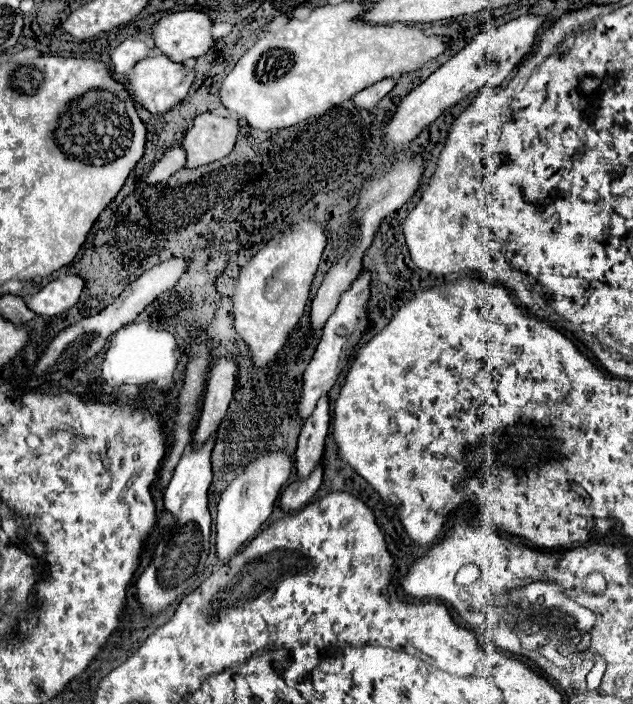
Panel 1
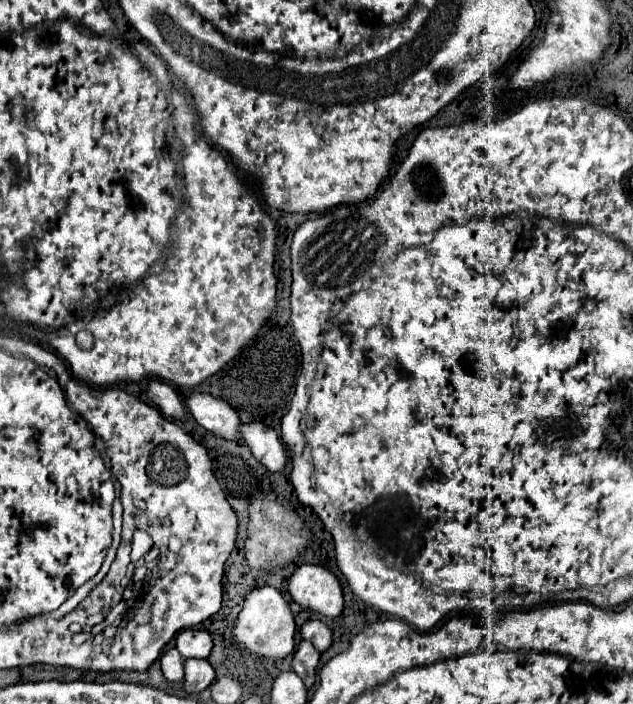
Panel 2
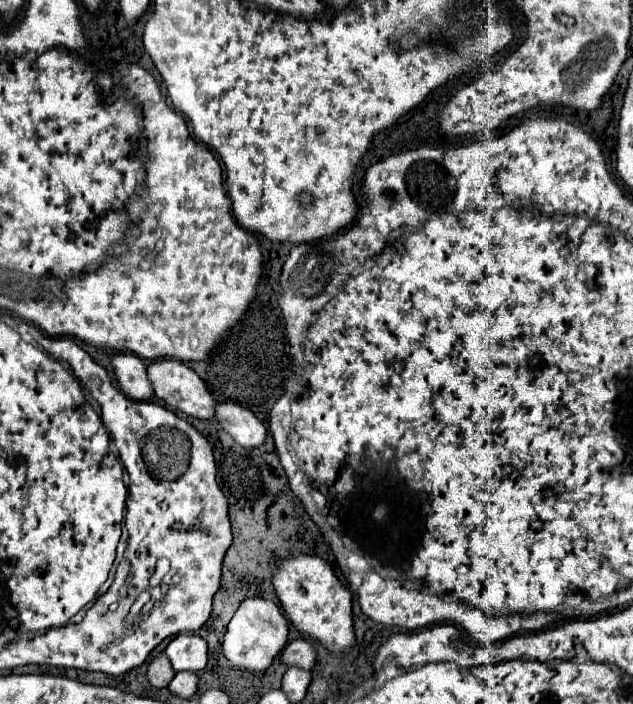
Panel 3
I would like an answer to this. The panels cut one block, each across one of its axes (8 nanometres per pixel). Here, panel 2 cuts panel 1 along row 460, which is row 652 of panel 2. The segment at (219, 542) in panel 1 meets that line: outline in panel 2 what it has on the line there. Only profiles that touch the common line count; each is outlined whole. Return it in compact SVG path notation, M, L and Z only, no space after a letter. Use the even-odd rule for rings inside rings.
M262 586L252 590L244 606L238 614L236 626L234 626L234 636L246 648L258 656L266 658L286 658L294 650L294 634L296 634L296 624L294 624L294 614L288 606L288 602L282 598L282 594L272 588L272 586Z

